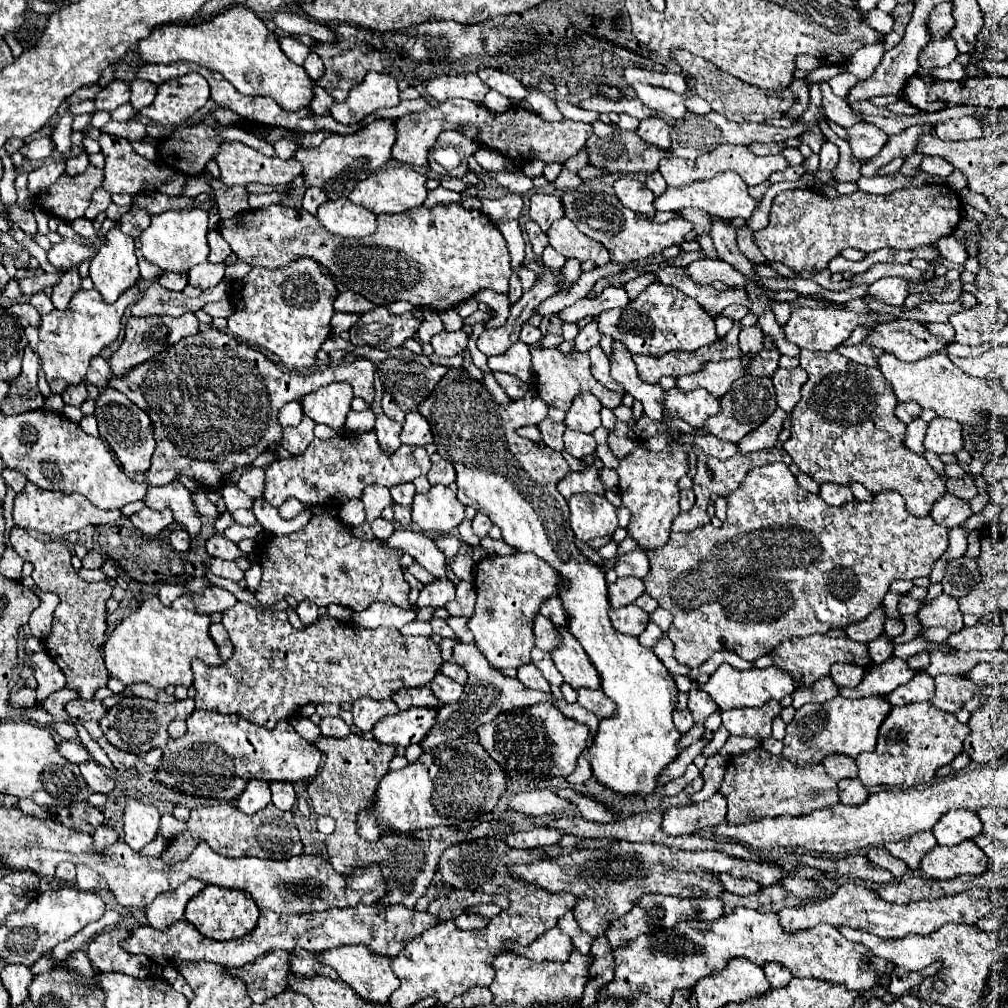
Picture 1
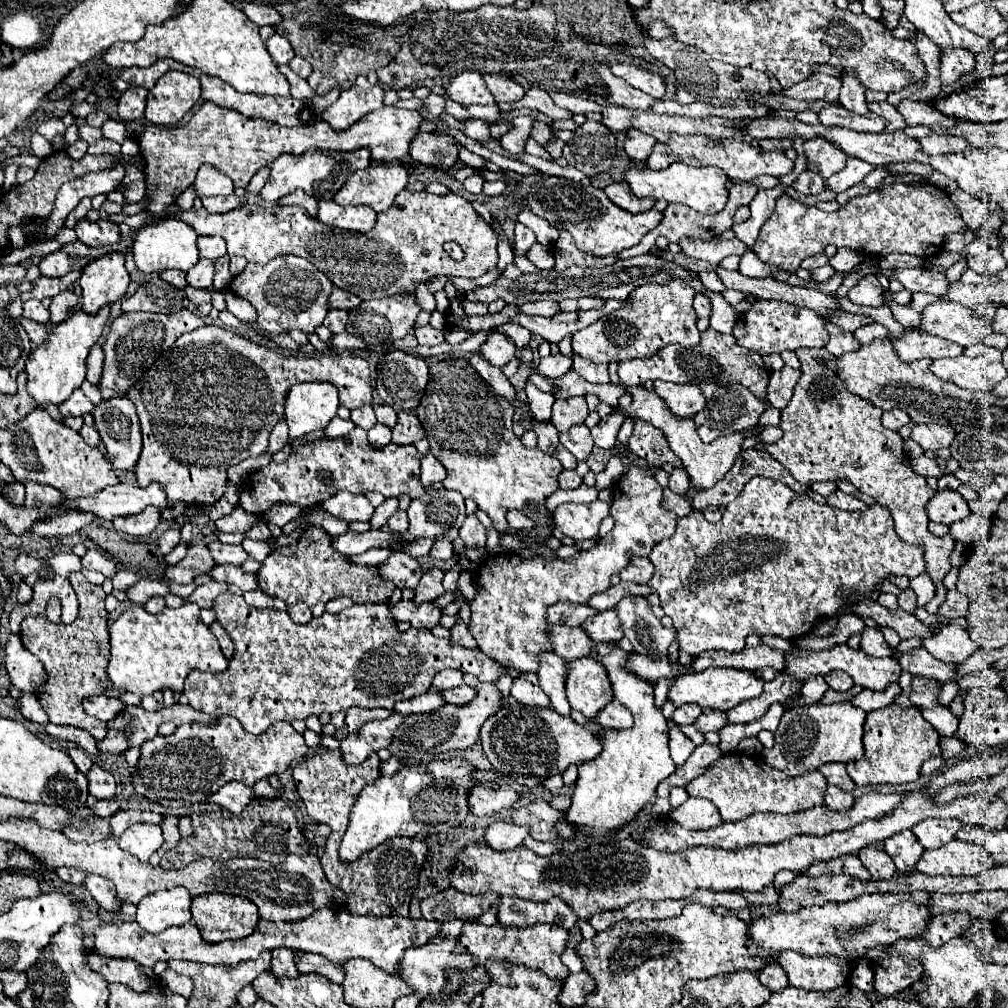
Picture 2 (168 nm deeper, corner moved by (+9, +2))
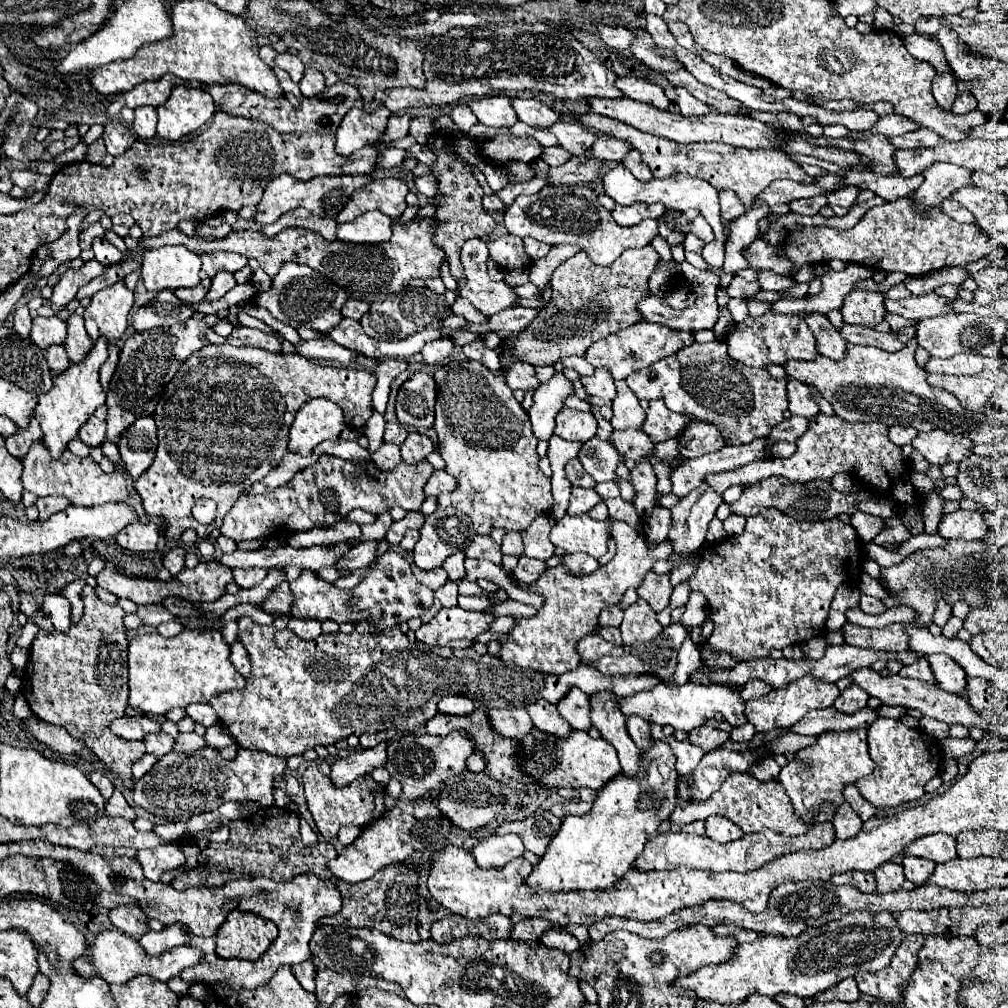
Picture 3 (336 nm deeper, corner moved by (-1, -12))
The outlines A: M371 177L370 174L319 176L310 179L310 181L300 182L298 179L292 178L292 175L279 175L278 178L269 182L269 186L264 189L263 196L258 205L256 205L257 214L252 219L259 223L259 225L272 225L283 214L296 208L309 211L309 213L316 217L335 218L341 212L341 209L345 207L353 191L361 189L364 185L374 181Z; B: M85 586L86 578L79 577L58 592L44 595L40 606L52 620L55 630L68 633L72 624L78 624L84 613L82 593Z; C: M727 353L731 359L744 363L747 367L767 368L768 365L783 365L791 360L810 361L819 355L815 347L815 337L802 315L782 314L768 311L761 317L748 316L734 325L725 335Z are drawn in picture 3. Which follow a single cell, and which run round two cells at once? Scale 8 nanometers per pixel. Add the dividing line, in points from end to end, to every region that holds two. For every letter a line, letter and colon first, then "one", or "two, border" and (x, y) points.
A: one
B: two, border (58, 592), (70, 604), (70, 621), (72, 623)
C: one

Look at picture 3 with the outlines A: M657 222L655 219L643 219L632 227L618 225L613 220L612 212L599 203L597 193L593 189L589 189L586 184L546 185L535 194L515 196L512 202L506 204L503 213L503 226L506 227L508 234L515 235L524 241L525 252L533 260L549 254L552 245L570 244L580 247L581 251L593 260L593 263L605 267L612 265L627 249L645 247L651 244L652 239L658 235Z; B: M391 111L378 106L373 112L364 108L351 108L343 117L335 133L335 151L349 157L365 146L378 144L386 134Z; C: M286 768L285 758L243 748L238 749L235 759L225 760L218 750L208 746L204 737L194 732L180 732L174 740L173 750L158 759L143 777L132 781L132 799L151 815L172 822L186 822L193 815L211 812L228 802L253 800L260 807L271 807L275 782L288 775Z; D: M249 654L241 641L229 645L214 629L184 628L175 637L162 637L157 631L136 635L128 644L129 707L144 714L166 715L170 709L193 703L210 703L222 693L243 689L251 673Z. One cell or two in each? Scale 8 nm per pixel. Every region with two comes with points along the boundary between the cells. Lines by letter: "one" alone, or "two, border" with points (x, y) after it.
A: two, border (522, 239), (532, 237), (551, 245)
B: one
C: two, border (207, 746), (198, 748), (190, 753), (173, 750)
D: two, border (230, 645), (229, 660), (245, 678)

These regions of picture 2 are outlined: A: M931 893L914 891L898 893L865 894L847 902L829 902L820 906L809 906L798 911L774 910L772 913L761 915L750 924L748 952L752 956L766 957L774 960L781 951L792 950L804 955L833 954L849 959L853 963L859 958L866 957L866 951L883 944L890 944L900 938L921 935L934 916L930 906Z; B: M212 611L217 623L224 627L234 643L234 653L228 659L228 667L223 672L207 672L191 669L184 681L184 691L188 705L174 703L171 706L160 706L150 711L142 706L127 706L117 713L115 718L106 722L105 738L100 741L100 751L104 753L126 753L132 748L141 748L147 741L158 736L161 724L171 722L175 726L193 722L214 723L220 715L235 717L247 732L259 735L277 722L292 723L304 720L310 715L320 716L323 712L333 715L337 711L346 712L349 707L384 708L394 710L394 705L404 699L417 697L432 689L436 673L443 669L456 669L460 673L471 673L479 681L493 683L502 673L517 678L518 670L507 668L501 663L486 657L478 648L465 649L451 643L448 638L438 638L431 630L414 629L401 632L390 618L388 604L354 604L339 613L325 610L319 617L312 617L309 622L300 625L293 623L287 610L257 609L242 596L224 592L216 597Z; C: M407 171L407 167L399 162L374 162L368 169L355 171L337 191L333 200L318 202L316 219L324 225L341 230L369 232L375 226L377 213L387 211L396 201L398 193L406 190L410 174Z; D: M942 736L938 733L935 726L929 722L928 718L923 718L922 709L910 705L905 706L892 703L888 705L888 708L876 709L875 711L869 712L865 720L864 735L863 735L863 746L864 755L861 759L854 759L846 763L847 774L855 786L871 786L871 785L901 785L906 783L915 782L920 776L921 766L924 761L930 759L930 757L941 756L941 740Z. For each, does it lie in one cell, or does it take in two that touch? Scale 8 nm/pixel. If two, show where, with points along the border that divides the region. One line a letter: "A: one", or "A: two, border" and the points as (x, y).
A: one
B: two, border (188, 703), (198, 711), (212, 715), (215, 718)
C: two, border (333, 200), (342, 205), (365, 205), (376, 213)
D: one

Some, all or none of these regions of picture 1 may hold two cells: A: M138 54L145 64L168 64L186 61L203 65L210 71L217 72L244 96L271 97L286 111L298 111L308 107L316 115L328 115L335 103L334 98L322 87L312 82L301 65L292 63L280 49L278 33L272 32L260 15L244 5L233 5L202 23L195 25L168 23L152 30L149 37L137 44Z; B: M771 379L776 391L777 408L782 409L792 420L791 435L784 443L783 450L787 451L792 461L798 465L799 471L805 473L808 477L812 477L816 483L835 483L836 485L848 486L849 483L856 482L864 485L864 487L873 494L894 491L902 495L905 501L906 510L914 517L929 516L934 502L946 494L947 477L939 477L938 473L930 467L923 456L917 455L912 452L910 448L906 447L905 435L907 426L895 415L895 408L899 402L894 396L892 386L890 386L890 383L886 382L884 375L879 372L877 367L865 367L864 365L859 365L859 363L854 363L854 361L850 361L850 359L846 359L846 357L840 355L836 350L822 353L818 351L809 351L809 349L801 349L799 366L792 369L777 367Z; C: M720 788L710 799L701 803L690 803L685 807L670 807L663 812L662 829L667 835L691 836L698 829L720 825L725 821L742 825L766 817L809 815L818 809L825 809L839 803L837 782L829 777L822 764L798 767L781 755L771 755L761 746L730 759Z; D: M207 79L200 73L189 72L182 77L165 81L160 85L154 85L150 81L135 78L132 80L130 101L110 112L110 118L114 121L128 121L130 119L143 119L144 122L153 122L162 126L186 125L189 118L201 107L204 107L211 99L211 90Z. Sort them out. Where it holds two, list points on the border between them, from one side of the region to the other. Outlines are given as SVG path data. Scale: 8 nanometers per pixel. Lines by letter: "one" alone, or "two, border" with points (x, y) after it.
A: two, border (314, 82), (312, 85), (313, 96), (308, 104), (309, 107)
B: two, border (799, 365), (807, 374), (807, 378), (800, 388), (800, 397), (788, 415)
C: two, border (719, 791), (726, 801), (726, 820)
D: two, border (157, 86), (155, 96), (147, 106), (136, 110), (129, 102)

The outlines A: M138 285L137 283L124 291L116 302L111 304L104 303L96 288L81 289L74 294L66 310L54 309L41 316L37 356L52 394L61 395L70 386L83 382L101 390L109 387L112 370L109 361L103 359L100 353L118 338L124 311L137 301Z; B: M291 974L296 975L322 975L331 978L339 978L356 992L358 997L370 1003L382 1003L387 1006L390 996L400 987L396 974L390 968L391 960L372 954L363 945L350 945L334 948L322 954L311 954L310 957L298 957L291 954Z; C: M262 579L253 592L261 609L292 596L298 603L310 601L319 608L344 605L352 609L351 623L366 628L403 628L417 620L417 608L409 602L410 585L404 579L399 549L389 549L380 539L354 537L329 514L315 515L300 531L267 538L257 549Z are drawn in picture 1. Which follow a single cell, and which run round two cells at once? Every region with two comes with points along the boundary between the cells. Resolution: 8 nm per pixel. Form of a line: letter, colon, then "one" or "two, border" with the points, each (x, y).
A: two, border (99, 354), (90, 361), (85, 374), (85, 381)
B: two, border (317, 955), (322, 962), (329, 964), (339, 977)
C: two, border (412, 607), (405, 608), (393, 602), (377, 600), (363, 610), (354, 613)

